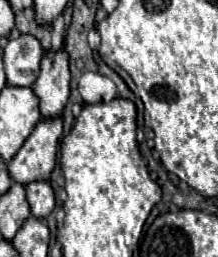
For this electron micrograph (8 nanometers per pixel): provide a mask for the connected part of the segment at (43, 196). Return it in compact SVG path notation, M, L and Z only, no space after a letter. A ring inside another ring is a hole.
M31 182L25 188L25 192L27 192L27 202L31 208L31 214L35 218L45 220L55 206L55 194L53 194L51 184L49 182Z

